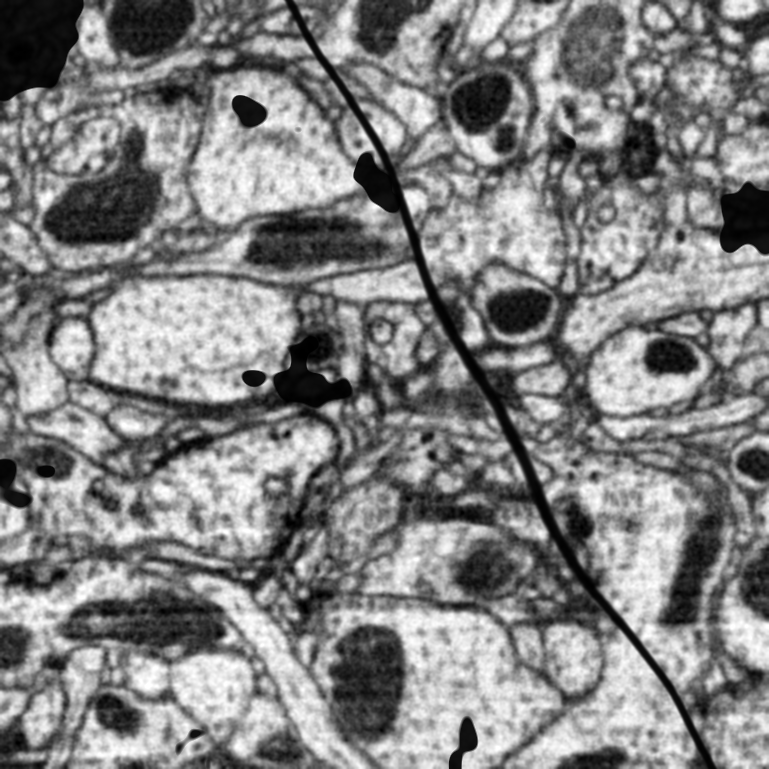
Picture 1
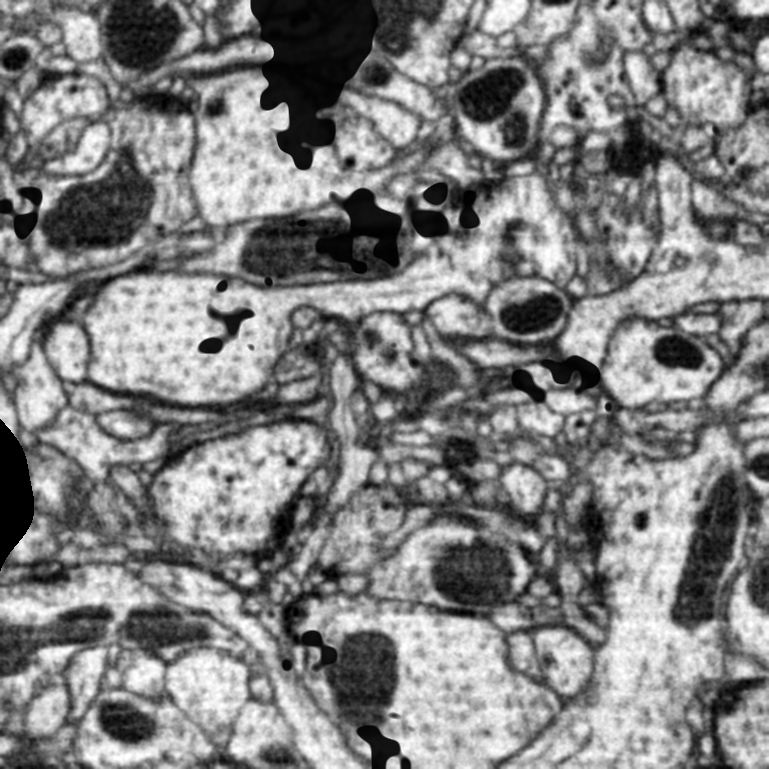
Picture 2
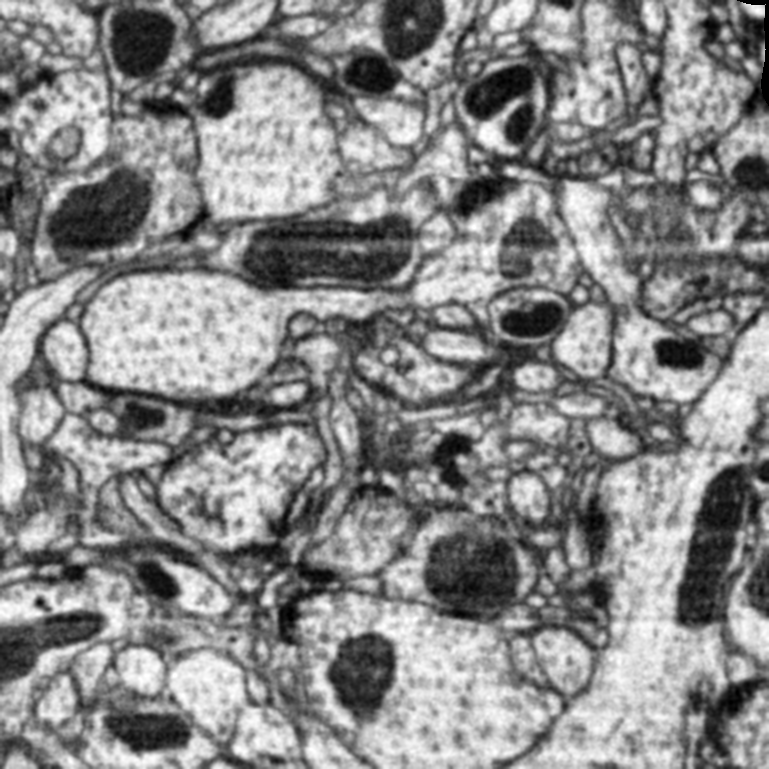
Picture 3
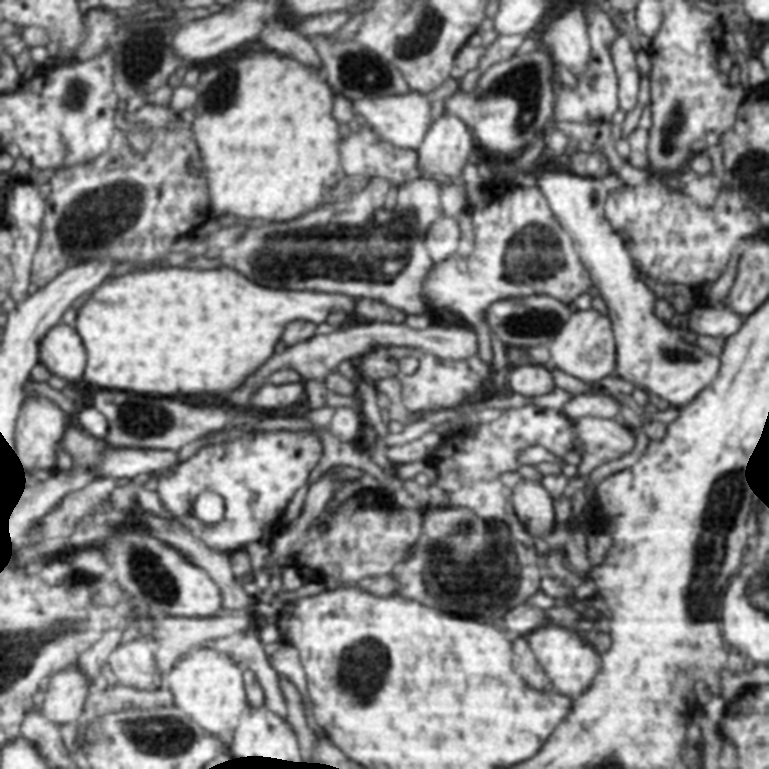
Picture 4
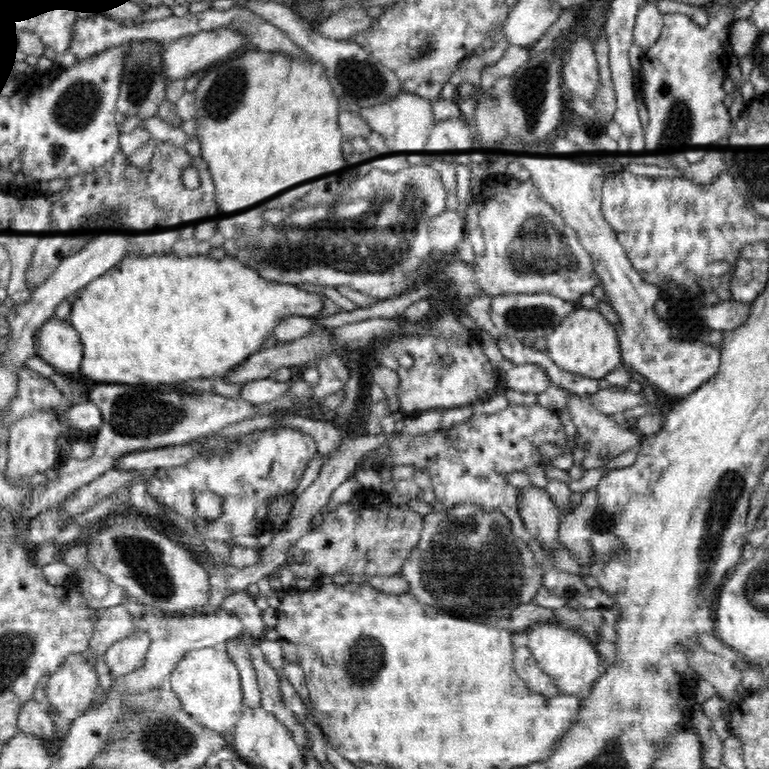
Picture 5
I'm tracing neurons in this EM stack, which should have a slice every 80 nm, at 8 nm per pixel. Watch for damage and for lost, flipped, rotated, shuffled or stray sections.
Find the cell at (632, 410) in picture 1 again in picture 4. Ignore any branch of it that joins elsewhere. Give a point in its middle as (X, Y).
(650, 355)

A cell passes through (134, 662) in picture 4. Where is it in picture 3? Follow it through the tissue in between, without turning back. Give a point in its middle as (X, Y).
(141, 669)

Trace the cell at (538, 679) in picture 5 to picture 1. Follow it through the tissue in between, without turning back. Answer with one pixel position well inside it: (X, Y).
(528, 639)

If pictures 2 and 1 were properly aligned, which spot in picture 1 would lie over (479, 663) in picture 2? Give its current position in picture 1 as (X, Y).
(484, 660)

